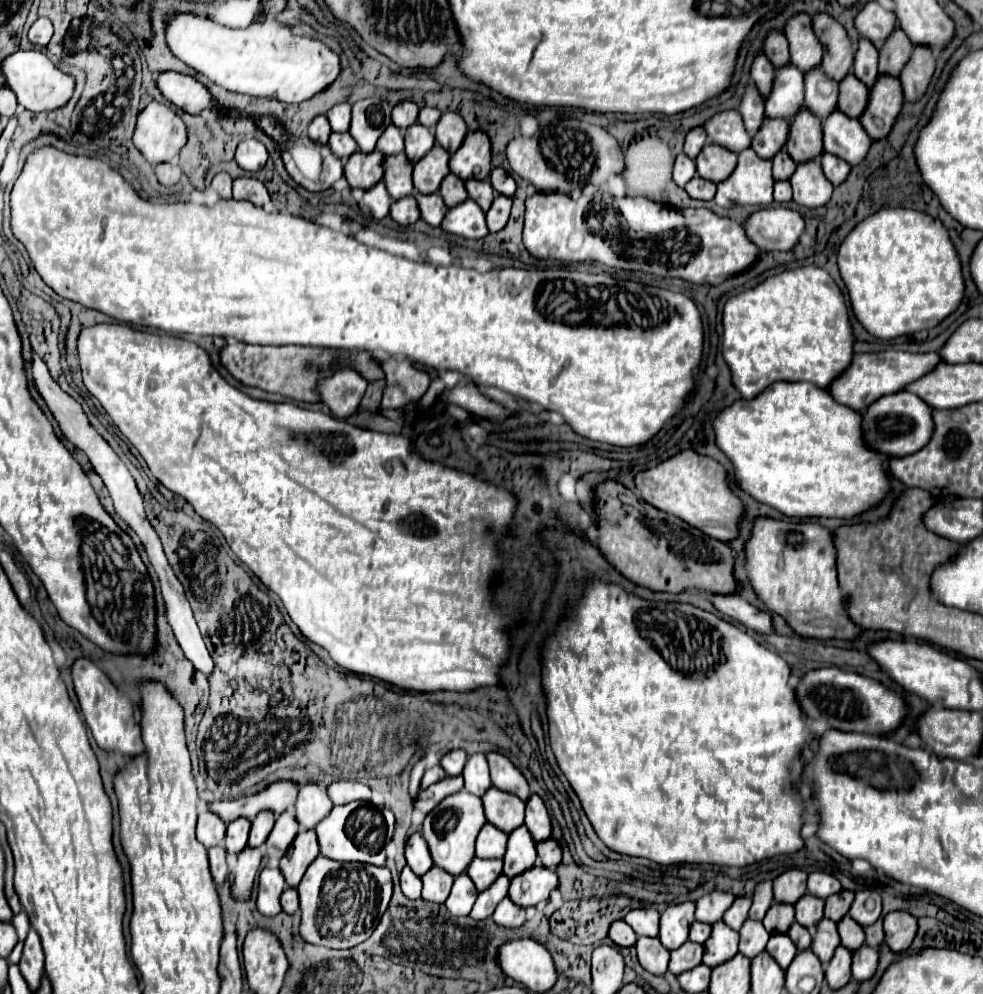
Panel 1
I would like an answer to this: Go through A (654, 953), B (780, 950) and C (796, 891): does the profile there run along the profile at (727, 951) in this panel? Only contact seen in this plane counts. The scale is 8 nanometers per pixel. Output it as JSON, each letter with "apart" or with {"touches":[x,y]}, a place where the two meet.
{"A":"apart","B":"apart","C":"apart"}

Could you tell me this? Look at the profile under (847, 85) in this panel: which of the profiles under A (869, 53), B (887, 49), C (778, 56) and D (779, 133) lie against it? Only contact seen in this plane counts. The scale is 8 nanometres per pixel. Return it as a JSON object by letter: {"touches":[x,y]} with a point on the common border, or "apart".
{"A":{"touches":[859,79]},"B":"apart","C":"apart","D":"apart"}

